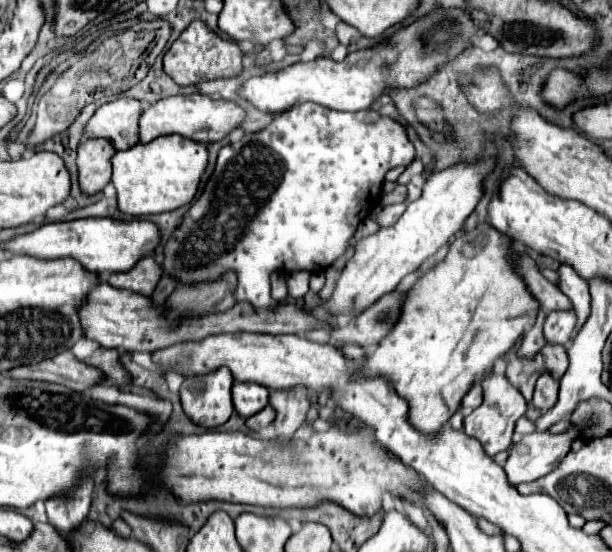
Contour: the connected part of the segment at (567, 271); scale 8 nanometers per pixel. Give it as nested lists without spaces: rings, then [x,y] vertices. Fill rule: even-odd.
[[[562,265],[558,269],[558,275],[560,275],[558,287],[572,301],[574,311],[578,315],[578,325],[576,325],[576,331],[574,331],[574,333],[578,333],[578,329],[586,323],[586,319],[590,315],[590,291],[588,291],[588,283],[582,277],[578,277],[578,273],[570,265]]]

